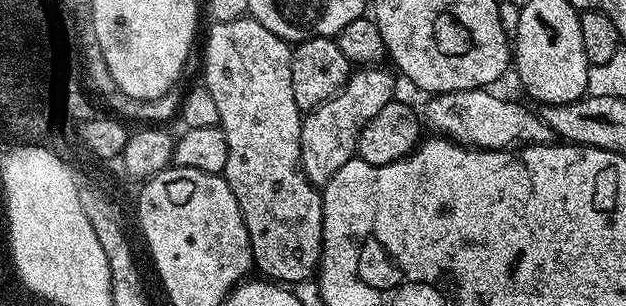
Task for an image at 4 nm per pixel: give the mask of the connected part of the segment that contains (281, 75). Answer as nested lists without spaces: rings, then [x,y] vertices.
[[[253,18],[229,20],[223,24],[214,22],[209,26],[204,86],[216,101],[216,110],[220,110],[218,123],[228,142],[224,178],[242,211],[244,226],[250,235],[254,268],[271,281],[293,286],[311,279],[318,271],[322,260],[324,210],[321,191],[309,184],[302,172],[300,130],[304,113],[296,106],[292,94],[292,48],[287,41],[272,34],[272,30],[264,30],[264,26]]]

